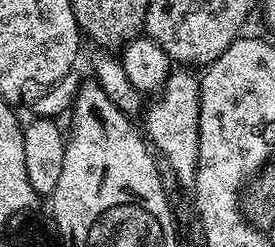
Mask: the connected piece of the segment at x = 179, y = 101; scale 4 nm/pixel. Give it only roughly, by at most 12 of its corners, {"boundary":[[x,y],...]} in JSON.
{"boundary":[[172,69],[142,129],[181,185],[199,167],[199,78]]}

